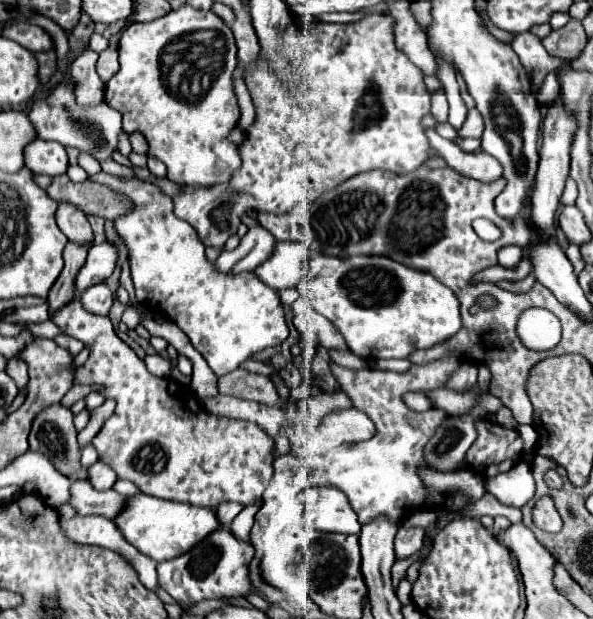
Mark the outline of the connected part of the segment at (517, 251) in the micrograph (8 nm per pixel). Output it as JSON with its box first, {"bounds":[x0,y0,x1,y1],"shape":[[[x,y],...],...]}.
{"bounds":[499,246,523,268],"shape":[[[503,246],[499,250],[499,264],[505,268],[513,268],[517,266],[517,262],[523,258],[523,250],[519,246]]]}

